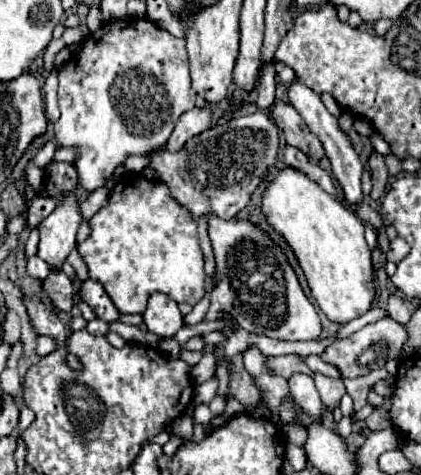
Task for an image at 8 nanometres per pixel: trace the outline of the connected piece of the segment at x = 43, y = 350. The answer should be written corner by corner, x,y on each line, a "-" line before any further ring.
39,336
37,339
36,352
39,356
43,357
53,352
56,349
56,343
47,336

